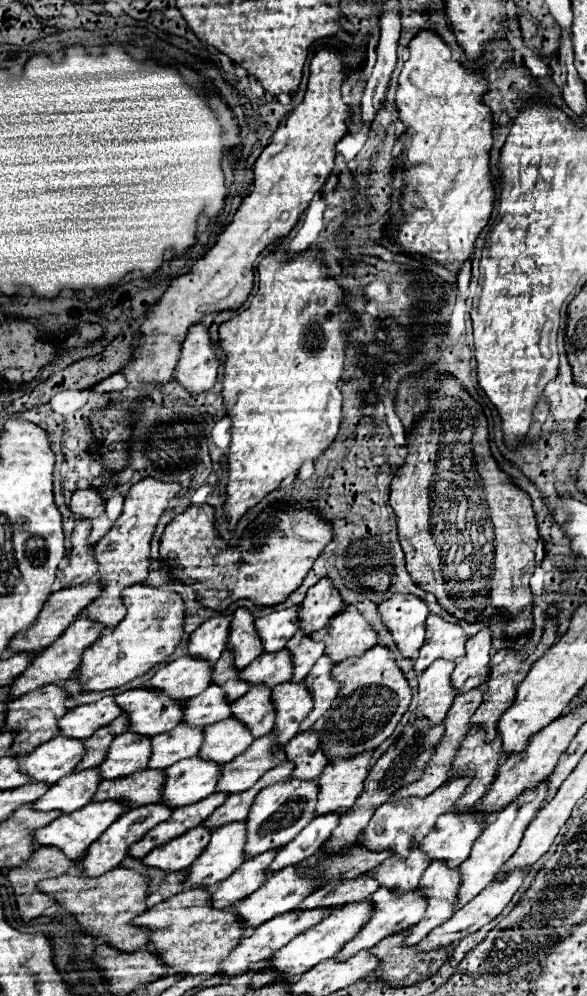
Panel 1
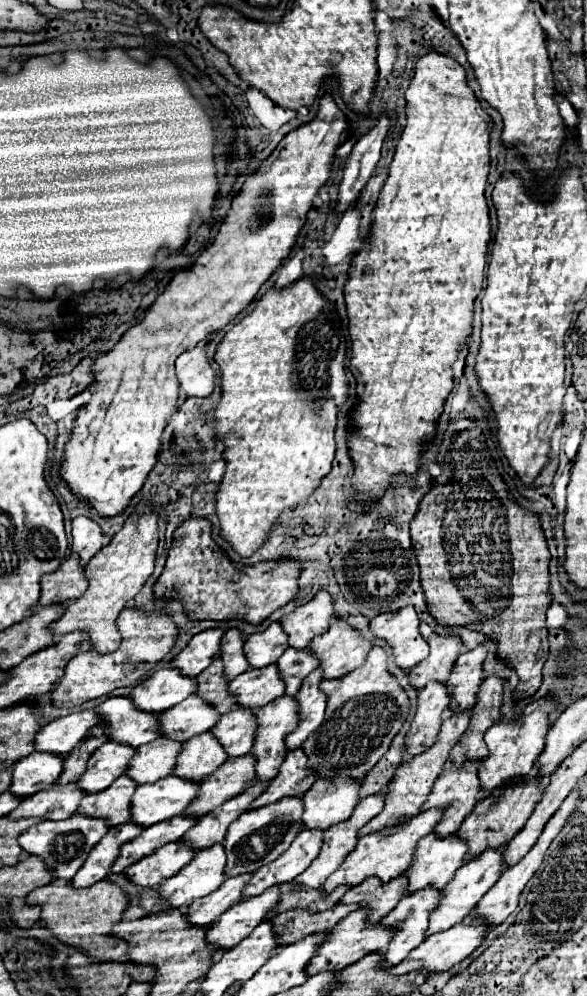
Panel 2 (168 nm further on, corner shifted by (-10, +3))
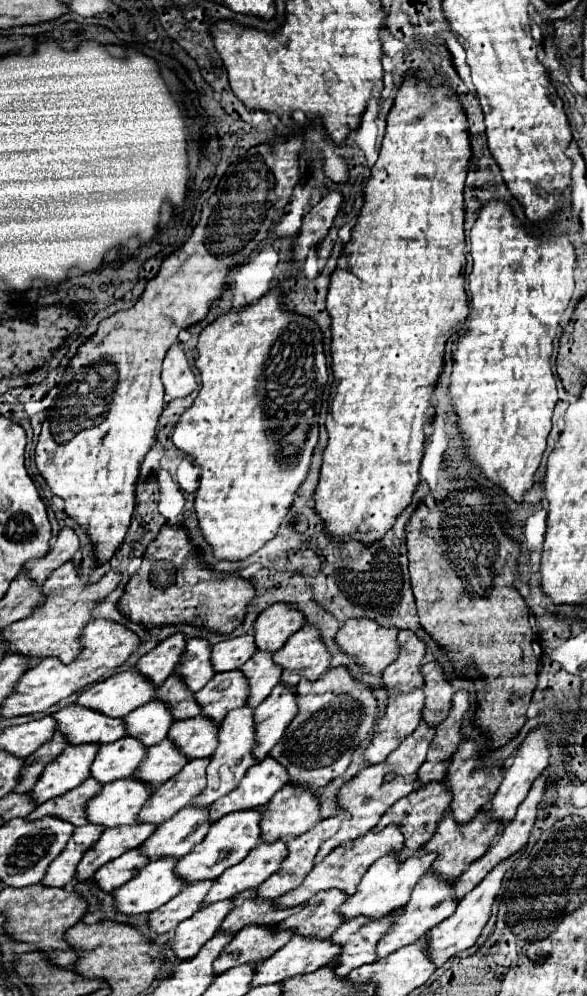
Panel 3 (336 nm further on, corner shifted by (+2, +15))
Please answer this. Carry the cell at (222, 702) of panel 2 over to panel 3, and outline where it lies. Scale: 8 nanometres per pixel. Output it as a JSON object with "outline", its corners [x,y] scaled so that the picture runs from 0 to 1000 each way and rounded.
{"outline":[[[295,676],[291,680],[284,680],[284,684],[271,690],[267,702],[284,704],[291,708],[298,720],[305,720],[305,722],[336,720],[342,716],[342,708],[332,704],[329,694],[322,694],[322,690],[312,686],[305,676]]]}

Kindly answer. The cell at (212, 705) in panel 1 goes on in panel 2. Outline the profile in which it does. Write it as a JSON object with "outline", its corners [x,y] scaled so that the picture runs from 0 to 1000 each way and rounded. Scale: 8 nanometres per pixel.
{"outline":[[[329,698],[271,718],[271,738],[315,746],[319,742],[356,734],[373,722],[376,718],[366,710]]]}

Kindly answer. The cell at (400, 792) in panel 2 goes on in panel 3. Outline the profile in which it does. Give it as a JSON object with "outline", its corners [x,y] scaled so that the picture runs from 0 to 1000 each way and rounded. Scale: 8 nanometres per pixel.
{"outline":[[[717,724],[714,730],[710,730],[697,740],[690,740],[687,746],[683,746],[656,764],[649,764],[649,766],[642,766],[642,768],[618,770],[595,786],[588,786],[588,788],[581,790],[581,794],[574,796],[574,804],[578,804],[578,810],[591,812],[598,820],[578,830],[578,834],[574,834],[564,842],[557,842],[557,844],[547,848],[547,852],[543,852],[543,856],[540,856],[540,866],[543,866],[567,850],[574,850],[574,848],[581,848],[581,846],[588,846],[588,844],[598,844],[598,842],[605,842],[605,840],[615,840],[618,836],[632,834],[632,832],[646,826],[649,818],[659,816],[659,812],[663,812],[676,802],[697,798],[697,796],[710,790],[710,774],[714,774],[714,770],[717,770],[721,764],[724,764],[724,758],[727,758],[727,752],[731,752],[731,746],[734,746],[738,740],[741,740],[741,730],[734,730],[734,728],[727,728],[724,724]]]}

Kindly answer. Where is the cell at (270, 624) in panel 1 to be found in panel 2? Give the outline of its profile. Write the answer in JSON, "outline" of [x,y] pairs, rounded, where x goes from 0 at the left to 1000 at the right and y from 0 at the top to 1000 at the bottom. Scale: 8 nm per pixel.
{"outline":[[[462,626],[448,636],[424,638],[414,648],[421,664],[434,672],[448,672],[468,666],[489,650],[489,638],[482,636],[482,632],[475,632],[475,626]]]}

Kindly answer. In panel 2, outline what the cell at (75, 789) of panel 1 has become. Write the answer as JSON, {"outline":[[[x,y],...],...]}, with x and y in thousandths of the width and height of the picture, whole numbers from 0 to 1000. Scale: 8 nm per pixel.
{"outline":[[[128,786],[114,788],[90,788],[87,792],[77,792],[73,796],[60,796],[60,800],[39,802],[26,814],[19,814],[12,820],[36,822],[36,820],[70,820],[70,822],[114,822],[128,816],[135,804],[145,800],[138,792],[128,790]]]}

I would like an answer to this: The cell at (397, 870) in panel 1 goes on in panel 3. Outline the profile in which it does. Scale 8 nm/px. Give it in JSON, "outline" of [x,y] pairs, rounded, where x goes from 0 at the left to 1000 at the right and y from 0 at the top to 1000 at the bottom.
{"outline":[[[557,893],[540,897],[523,905],[523,909],[506,917],[479,925],[475,933],[503,933],[513,939],[533,939],[533,941],[560,941],[571,937],[571,933],[584,927],[584,919],[578,917],[578,911],[591,905],[591,897],[581,897],[578,893]]]}

